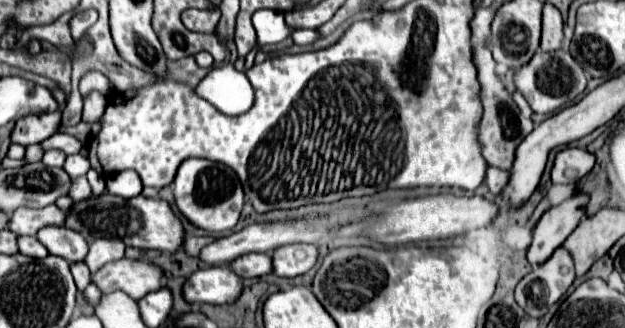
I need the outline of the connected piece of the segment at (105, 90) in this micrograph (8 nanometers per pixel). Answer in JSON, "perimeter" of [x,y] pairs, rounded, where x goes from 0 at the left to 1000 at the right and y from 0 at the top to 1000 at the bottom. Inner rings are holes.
{"perimeter":[[[141,220],[128,250],[128,287],[138,299],[144,280],[160,280],[166,299],[176,299],[182,256],[163,220]]]}

